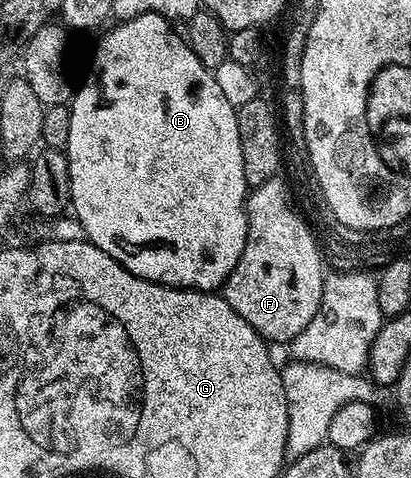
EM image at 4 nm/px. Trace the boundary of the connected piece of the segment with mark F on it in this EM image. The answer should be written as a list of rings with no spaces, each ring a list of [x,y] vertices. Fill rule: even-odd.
[[[278,176],[267,180],[267,184],[252,187],[245,212],[247,240],[243,244],[243,256],[239,256],[239,264],[225,281],[223,297],[262,338],[270,343],[289,344],[295,336],[299,336],[299,332],[303,332],[303,328],[307,328],[307,324],[311,324],[311,316],[319,312],[327,266],[323,261],[321,248],[317,245],[314,231],[297,215],[283,178]]]

